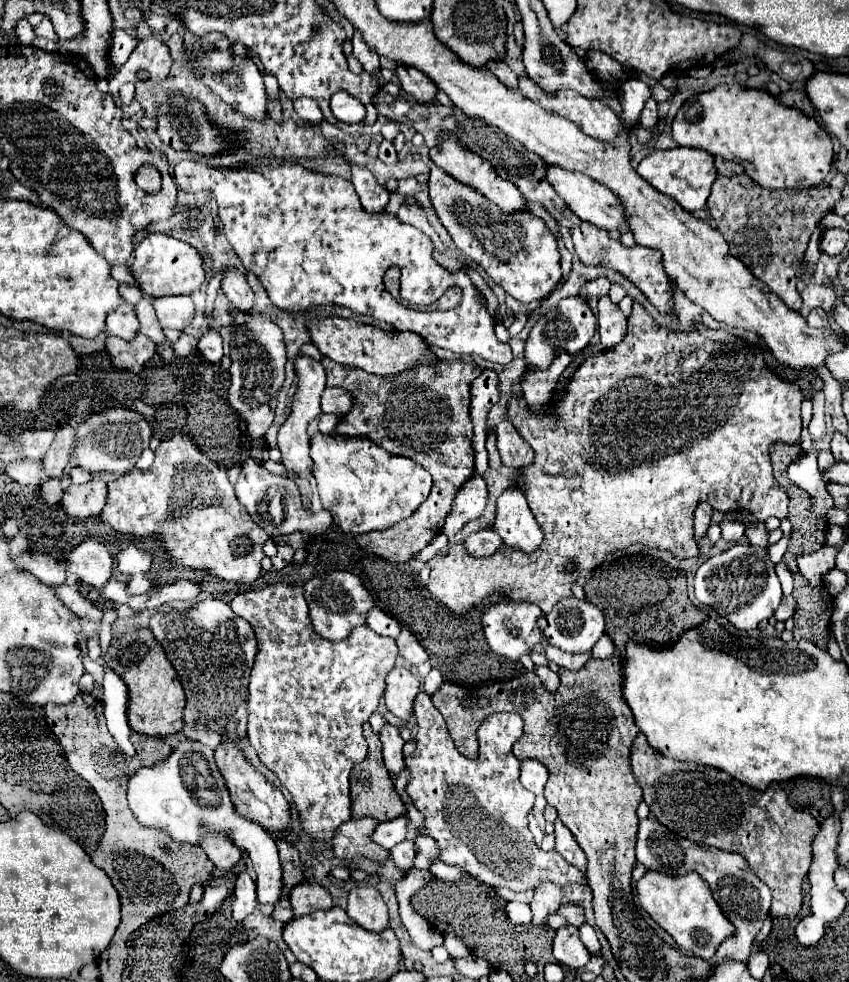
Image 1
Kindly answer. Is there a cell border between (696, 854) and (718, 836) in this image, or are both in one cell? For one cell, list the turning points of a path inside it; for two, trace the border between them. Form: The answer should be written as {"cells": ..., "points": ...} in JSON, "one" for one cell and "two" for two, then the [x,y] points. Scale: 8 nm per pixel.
{"cells":"two","points":[[652,815],[667,829],[699,845],[705,844],[706,846],[716,847],[723,851],[740,853],[747,860],[751,871],[770,887],[772,895]]}

